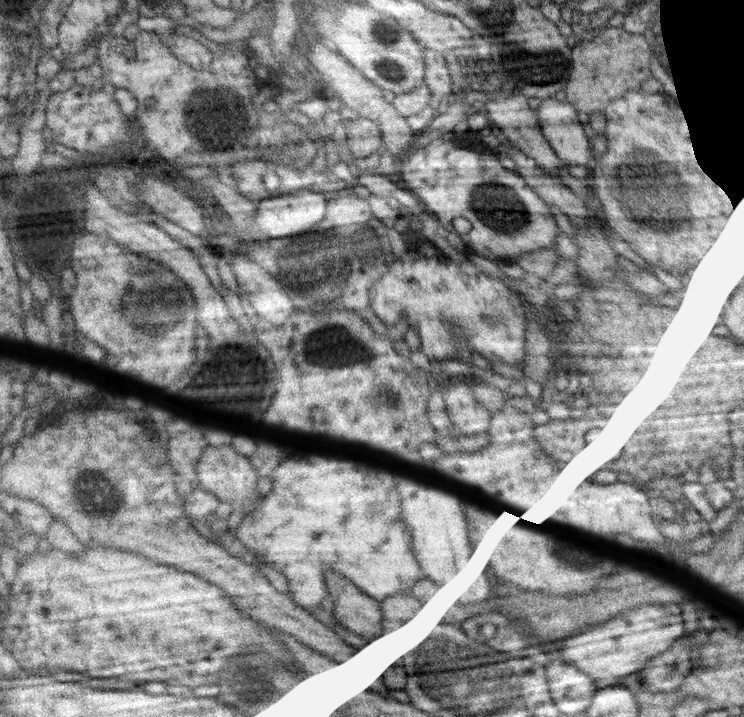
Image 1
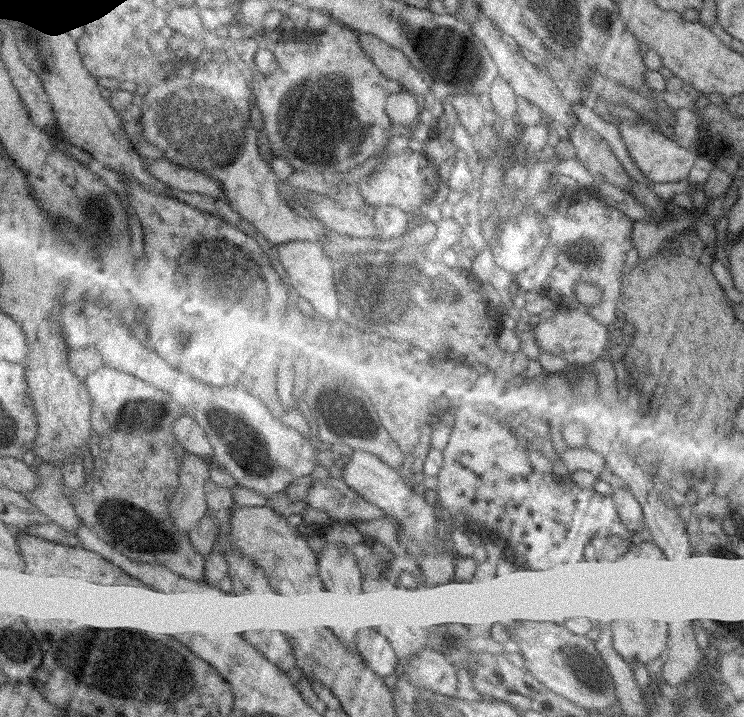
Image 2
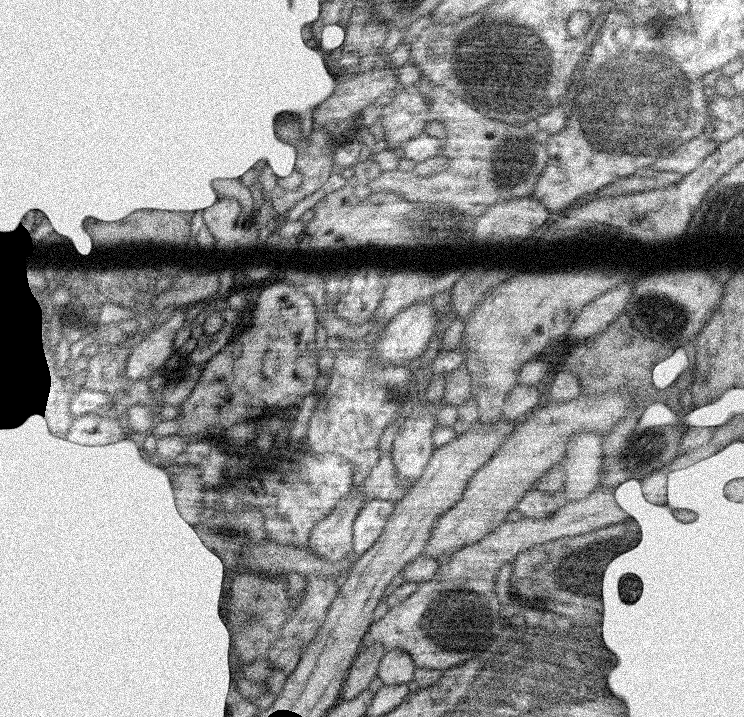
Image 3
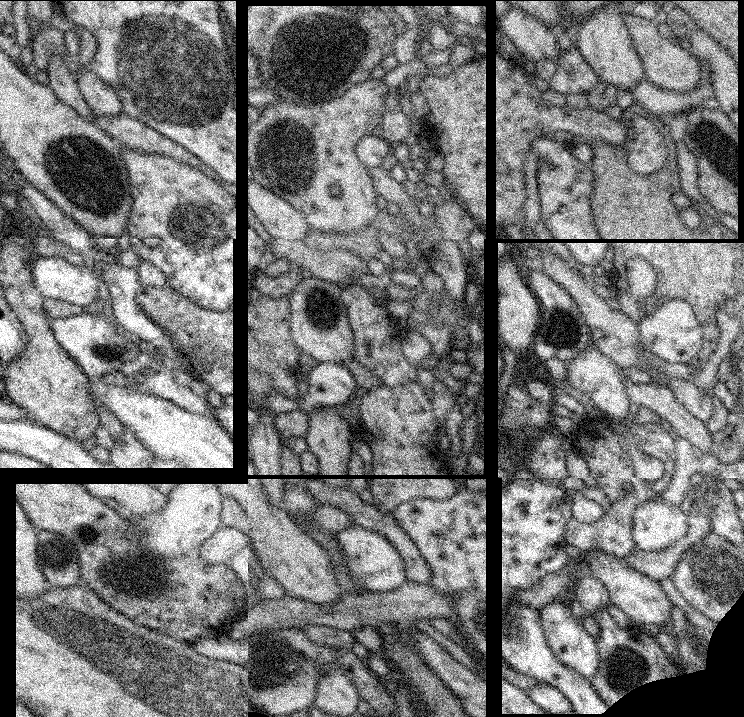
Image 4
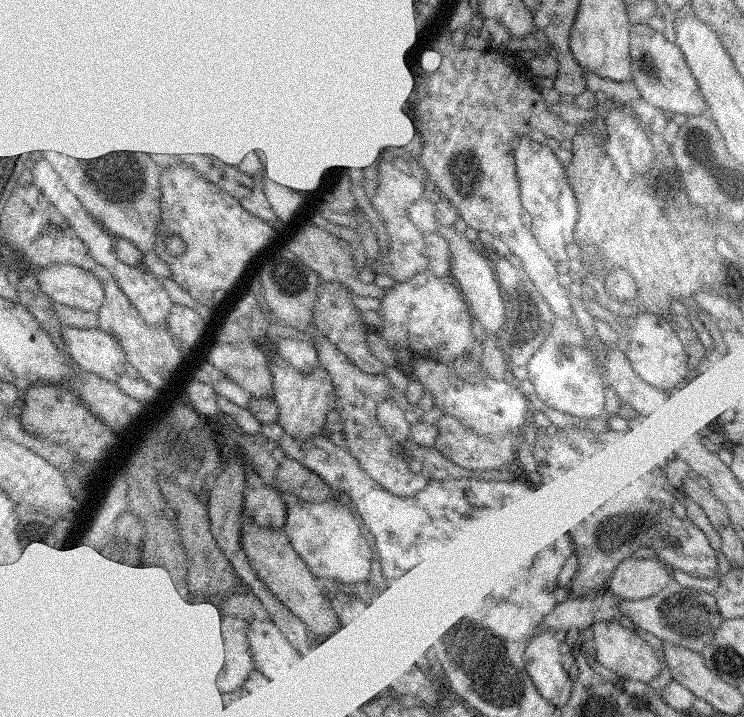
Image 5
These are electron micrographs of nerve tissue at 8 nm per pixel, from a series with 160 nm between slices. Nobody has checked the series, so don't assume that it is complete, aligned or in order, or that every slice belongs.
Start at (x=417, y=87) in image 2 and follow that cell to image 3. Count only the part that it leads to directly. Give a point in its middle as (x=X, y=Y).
(x=465, y=0)

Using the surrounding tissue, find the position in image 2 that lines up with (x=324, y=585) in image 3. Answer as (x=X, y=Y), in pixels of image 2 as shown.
(x=421, y=712)

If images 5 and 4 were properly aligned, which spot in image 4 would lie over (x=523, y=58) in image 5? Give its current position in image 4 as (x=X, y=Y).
(x=527, y=55)

